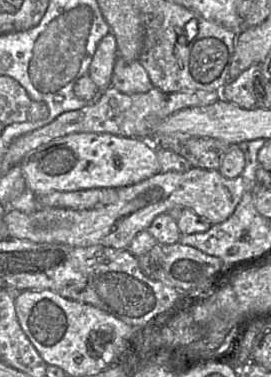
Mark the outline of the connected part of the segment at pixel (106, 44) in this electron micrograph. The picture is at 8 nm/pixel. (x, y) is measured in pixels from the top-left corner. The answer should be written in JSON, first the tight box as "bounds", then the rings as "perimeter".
{"bounds":[87,33,117,90],"perimeter":[[[108,33],[98,43],[87,74],[100,90],[111,85],[112,73],[117,59],[117,44],[115,36]]]}

